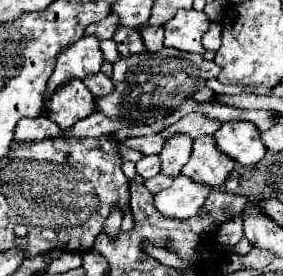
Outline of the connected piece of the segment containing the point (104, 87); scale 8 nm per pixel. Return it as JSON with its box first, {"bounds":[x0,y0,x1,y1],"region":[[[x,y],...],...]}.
{"bounds":[83,72,113,100],"region":[[[99,72],[99,74],[95,74],[95,78],[85,78],[83,80],[83,84],[91,90],[91,94],[93,94],[93,98],[95,100],[99,100],[99,98],[103,98],[103,96],[107,96],[107,94],[111,94],[113,92],[113,82],[103,74],[103,72]]]}

